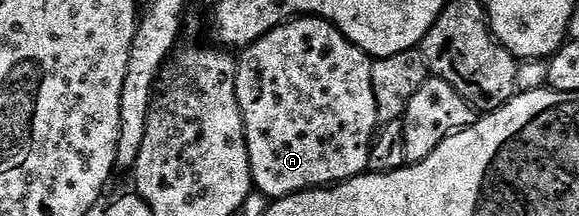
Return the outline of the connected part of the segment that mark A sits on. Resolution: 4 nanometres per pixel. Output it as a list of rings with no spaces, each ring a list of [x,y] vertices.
[[[312,16],[290,18],[240,51],[235,96],[243,112],[251,176],[258,195],[266,194],[269,200],[286,198],[305,190],[335,186],[370,169],[369,151],[379,130],[371,88],[373,64],[374,59],[351,44],[329,19]]]

